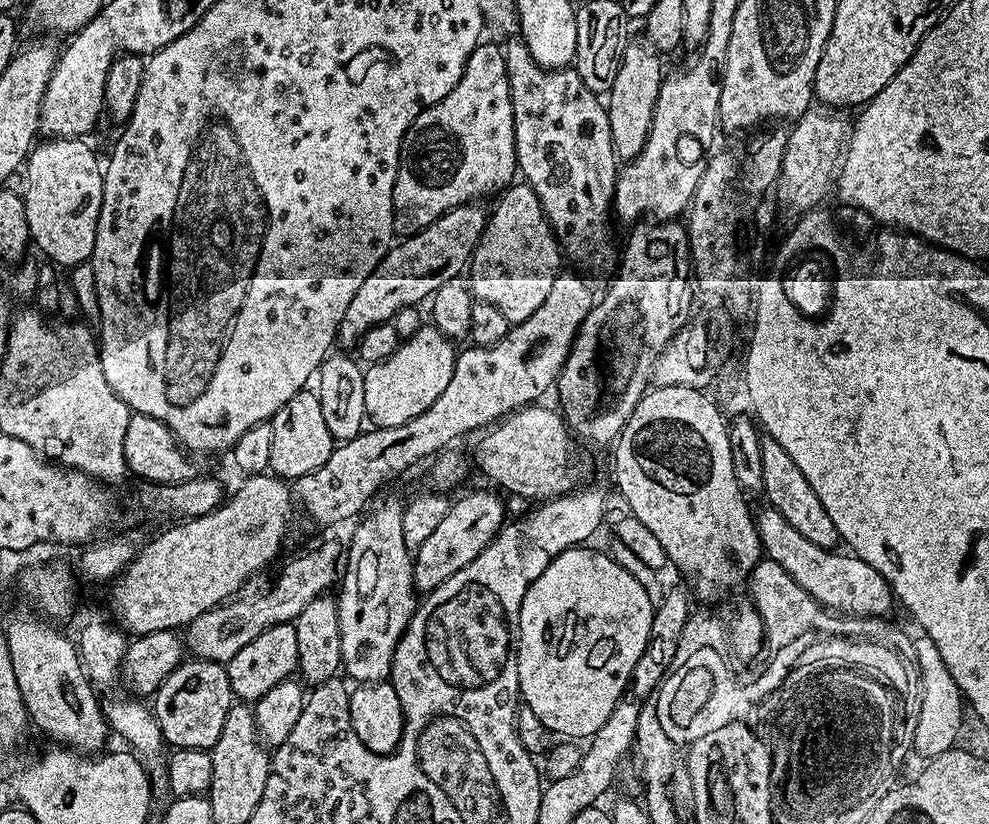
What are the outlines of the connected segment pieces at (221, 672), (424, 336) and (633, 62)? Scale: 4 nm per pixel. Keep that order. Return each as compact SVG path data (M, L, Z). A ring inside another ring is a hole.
M185 659L169 674L166 682L162 682L160 689L154 693L155 700L156 721L165 741L173 749L203 748L210 750L218 742L218 738L222 734L222 726L226 726L226 714L232 709L234 703L227 667L213 660Z
M420 328L418 334L407 337L400 348L390 354L390 358L364 368L365 417L375 427L393 428L418 418L422 410L430 410L442 390L446 390L450 374L454 374L457 355L457 345L446 339L436 328Z
M629 43L625 47L624 57L620 59L618 66L618 78L614 78L614 86L606 96L612 145L616 151L617 161L620 162L633 160L646 146L646 138L652 128L652 111L660 93L661 57L651 47L641 44Z

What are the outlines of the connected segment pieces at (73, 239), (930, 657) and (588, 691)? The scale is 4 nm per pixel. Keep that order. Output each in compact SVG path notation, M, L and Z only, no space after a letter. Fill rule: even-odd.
M48 138L37 143L28 153L24 188L22 195L26 206L26 222L31 243L45 252L52 264L64 270L71 270L76 264L91 261L94 242L96 241L96 223L102 206L104 173L102 164L96 161L92 148L84 138Z
M927 634L915 637L917 660L915 667L919 671L919 682L921 684L921 714L918 716L918 726L914 726L914 738L912 747L924 758L931 758L949 752L957 747L960 736L960 727L964 724L964 708L966 712L966 701L960 693L958 682L954 682L954 674L942 662L942 653L938 646L934 646L934 638Z
M573 546L564 552L557 552L549 559L546 581L537 582L529 586L522 598L522 610L520 611L520 627L514 640L516 661L518 662L518 686L520 687L520 699L534 714L538 714L538 722L549 732L560 738L576 738L572 736L584 736L591 738L595 732L610 718L610 710L618 702L618 698L624 693L626 682L638 666L638 658L642 658L642 650L646 650L646 642L650 638L650 622L654 611L654 600L648 597L644 584L632 572L619 568L608 556L600 552L591 552L588 546Z

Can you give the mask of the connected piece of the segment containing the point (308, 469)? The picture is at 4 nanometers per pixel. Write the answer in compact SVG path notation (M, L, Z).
M315 391L296 392L286 406L274 413L270 421L274 430L270 449L270 469L285 481L294 482L300 476L310 474L330 458L334 441L322 415L319 395Z

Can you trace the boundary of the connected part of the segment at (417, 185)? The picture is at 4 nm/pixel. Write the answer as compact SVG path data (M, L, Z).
M481 42L470 54L458 86L454 86L446 98L418 114L416 121L408 127L400 147L400 165L394 182L392 231L400 238L412 236L450 209L479 201L479 196L499 193L509 187L517 172L512 88L508 85L504 53L501 45Z

